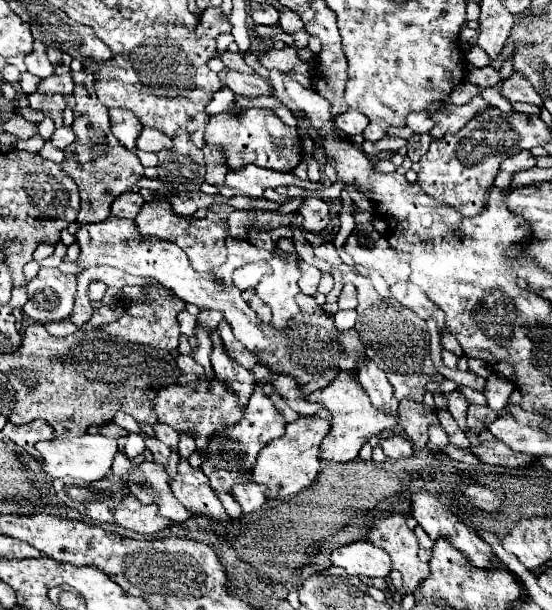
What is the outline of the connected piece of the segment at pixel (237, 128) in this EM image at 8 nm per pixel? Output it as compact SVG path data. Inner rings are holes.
M248 109L240 111L238 115L218 113L206 125L204 141L206 145L218 147L224 153L226 165L232 171L254 163L264 169L290 173L302 161L302 139L298 129L282 123L270 109Z

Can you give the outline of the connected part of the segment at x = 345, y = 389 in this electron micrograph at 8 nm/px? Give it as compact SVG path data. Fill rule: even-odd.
M338 373L336 379L328 387L324 387L320 391L314 391L306 399L310 403L322 403L324 409L328 409L328 413L332 415L332 429L326 435L326 439L322 441L322 447L320 447L320 457L326 459L326 461L348 463L348 461L356 459L360 449L362 449L362 445L368 441L370 435L382 433L382 431L392 429L396 425L396 421L392 421L390 415L380 413L370 403L370 397L362 389L362 385L354 377L350 377L346 373Z

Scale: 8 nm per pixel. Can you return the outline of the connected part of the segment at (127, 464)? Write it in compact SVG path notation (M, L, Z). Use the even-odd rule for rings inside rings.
M120 437L118 443L120 443L120 451L118 451L116 461L114 461L114 467L112 467L112 471L114 471L112 475L116 475L116 477L120 477L120 475L124 475L124 473L128 473L130 469L136 467L136 465L134 465L130 459L126 459L124 453L122 453L122 451L124 451L124 447L122 447L122 445L124 445L124 437Z

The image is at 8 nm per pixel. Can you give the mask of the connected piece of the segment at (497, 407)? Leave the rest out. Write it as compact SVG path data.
M492 373L486 381L486 389L484 389L484 395L488 399L488 407L494 409L494 411L504 411L506 403L508 403L508 397L510 393L514 391L514 385L502 377L500 373Z

